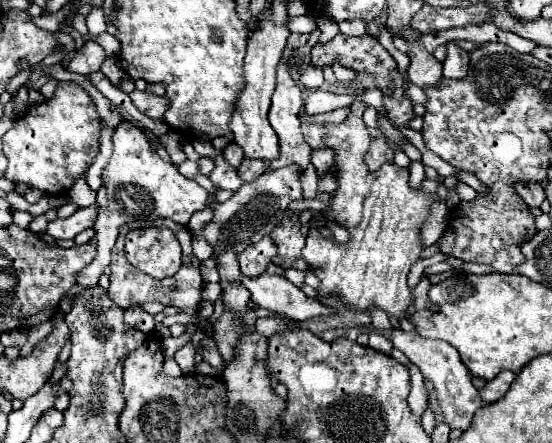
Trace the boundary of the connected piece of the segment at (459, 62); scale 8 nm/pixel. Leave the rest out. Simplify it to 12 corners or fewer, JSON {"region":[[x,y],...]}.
{"region":[[446,42],[446,78],[464,78],[470,54],[456,42]]}

